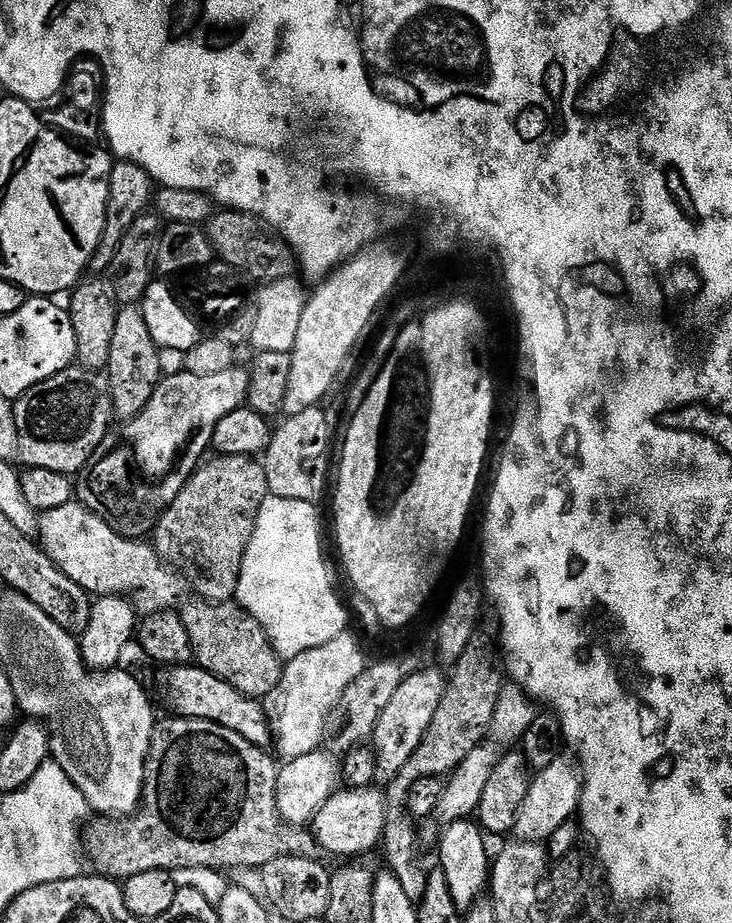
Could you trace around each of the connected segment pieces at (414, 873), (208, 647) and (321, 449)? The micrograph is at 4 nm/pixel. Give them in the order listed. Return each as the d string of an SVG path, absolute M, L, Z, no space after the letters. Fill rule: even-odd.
M440 700L438 710L434 714L434 718L432 718L432 722L419 748L412 754L412 758L406 762L402 770L398 772L398 776L394 778L394 782L385 787L387 802L390 806L391 820L390 826L388 826L388 830L382 839L382 851L384 850L387 862L385 865L400 880L404 892L413 898L420 900L424 898L429 873L426 868L424 870L416 854L416 828L405 808L410 796L409 793L418 780L422 778L438 776L440 774L444 776L451 773L465 760L470 751L479 745L480 741L464 740L464 736L460 736L460 728L456 728L456 724L452 724L452 721L447 720L444 701Z
M195 598L178 612L199 667L221 676L230 686L253 698L265 698L280 684L285 665L258 621L235 602Z
M320 406L303 410L302 414L287 417L285 424L273 431L270 446L262 457L271 495L313 505L323 498L324 479L328 476L328 447L332 444L332 428L323 410Z

